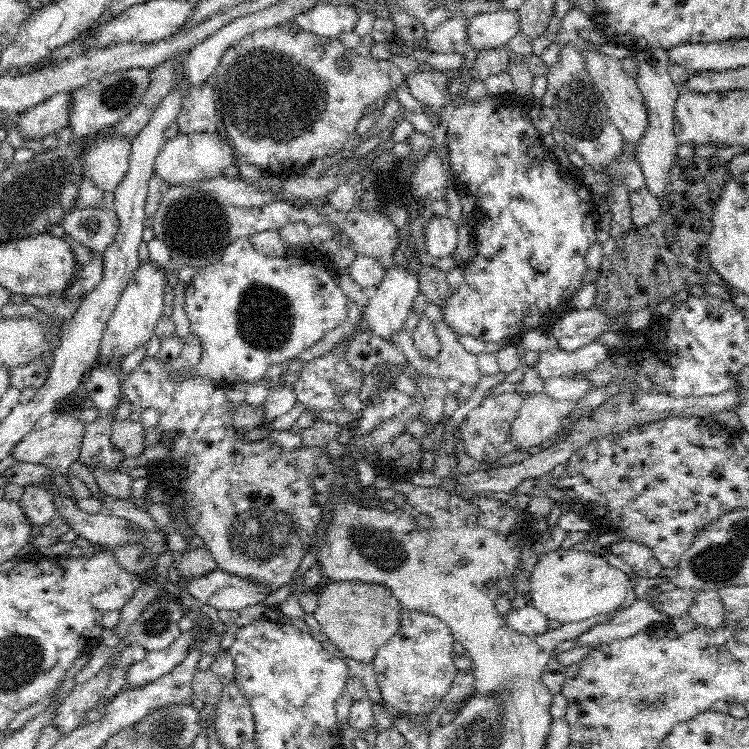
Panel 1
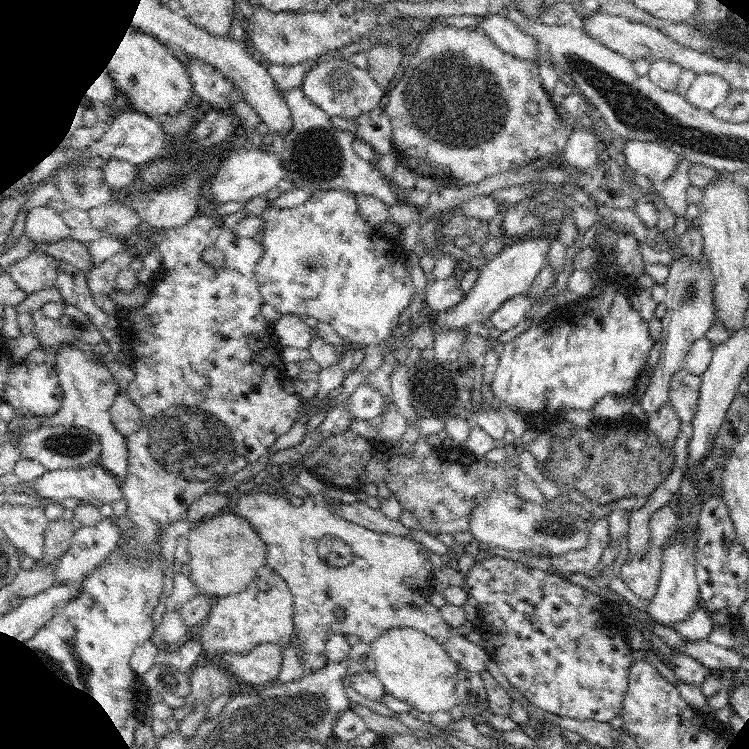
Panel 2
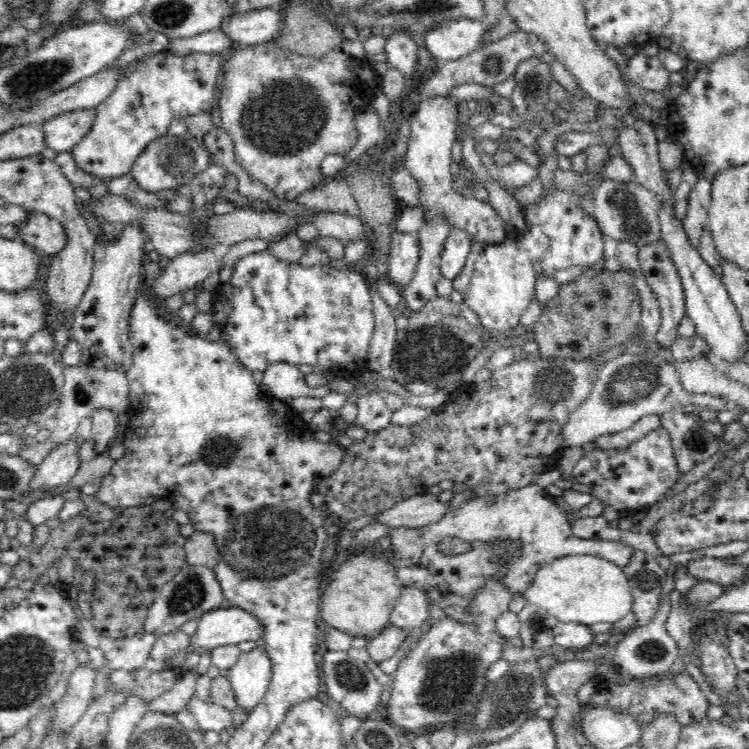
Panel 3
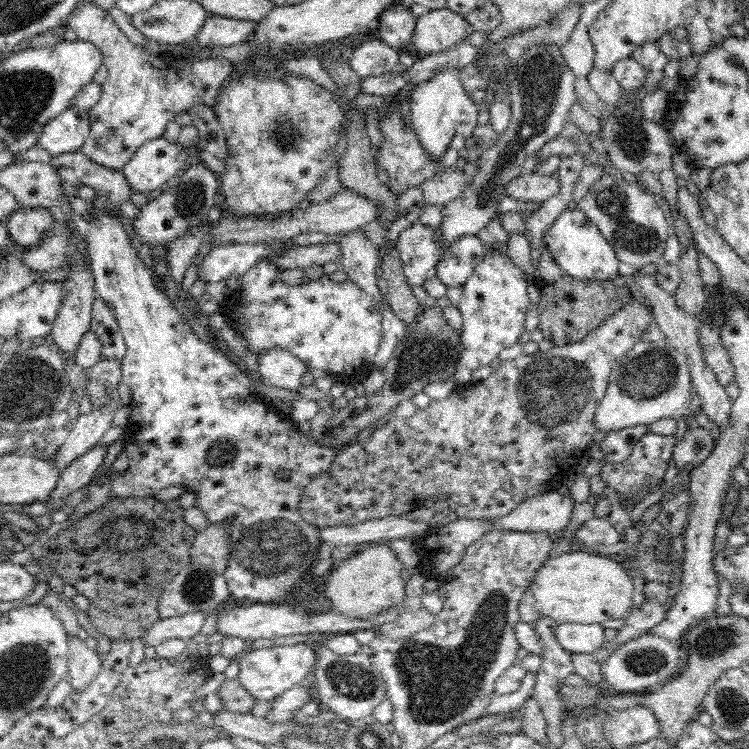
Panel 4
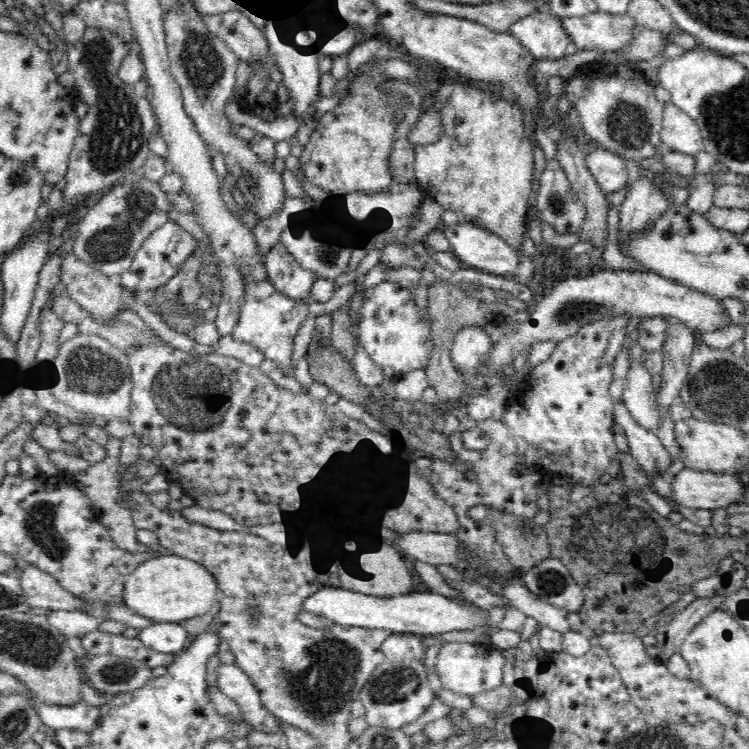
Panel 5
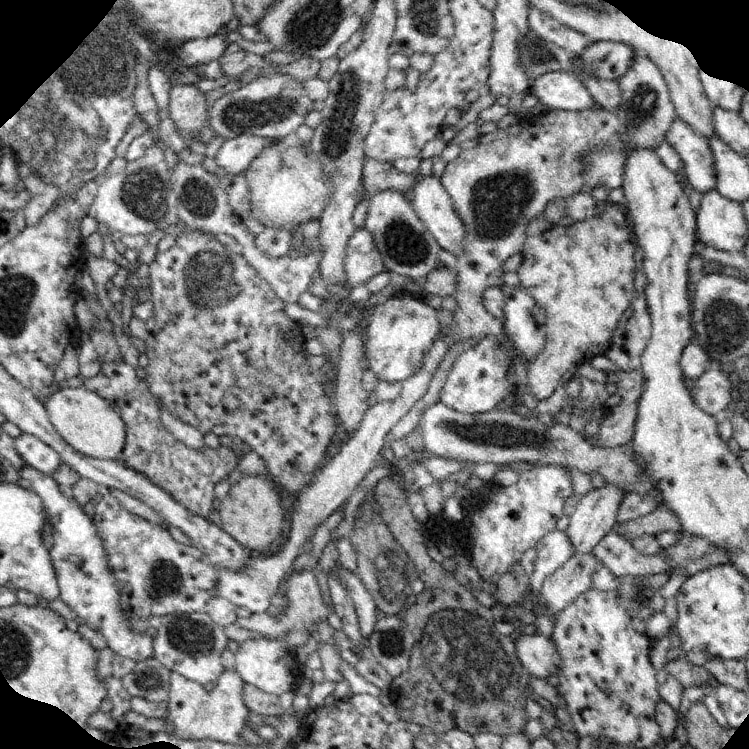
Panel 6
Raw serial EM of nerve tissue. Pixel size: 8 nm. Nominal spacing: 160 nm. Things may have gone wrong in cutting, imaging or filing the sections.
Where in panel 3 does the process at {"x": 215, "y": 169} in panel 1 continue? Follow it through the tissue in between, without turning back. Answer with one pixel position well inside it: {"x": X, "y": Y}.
{"x": 170, "y": 162}

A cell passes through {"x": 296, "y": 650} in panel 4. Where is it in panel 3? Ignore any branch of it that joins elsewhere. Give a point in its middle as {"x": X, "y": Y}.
{"x": 251, "y": 678}

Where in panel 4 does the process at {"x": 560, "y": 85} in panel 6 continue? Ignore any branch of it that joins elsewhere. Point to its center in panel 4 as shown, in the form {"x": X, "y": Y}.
{"x": 437, "y": 30}

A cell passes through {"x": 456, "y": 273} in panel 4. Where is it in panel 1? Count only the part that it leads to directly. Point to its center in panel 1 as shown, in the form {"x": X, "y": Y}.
{"x": 442, "y": 236}

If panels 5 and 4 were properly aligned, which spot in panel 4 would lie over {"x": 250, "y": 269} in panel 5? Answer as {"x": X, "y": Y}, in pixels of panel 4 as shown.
{"x": 498, "y": 269}

